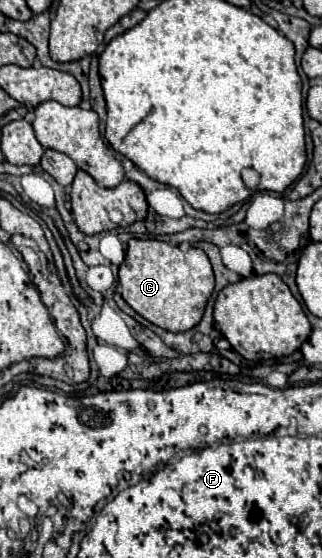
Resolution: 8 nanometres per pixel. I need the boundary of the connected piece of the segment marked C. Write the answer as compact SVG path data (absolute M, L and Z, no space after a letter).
M132 238L126 258L120 264L118 282L128 306L148 322L168 332L186 332L202 320L206 302L214 290L214 272L206 252L200 248L188 248L184 252L160 240Z

